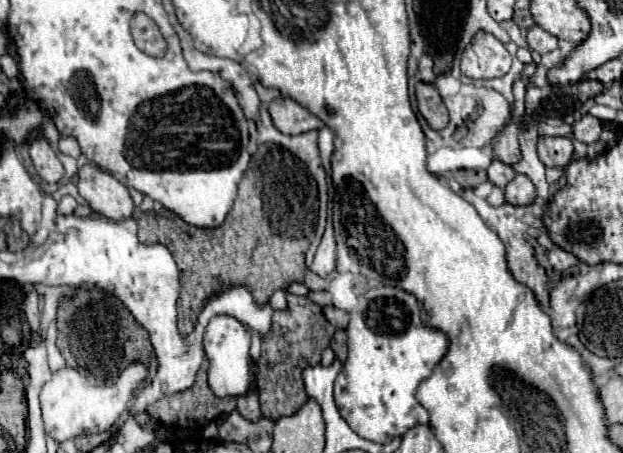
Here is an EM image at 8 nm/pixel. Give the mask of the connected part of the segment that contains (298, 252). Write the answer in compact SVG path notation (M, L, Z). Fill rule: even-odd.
M263 144L251 156L251 164L239 184L239 196L221 226L207 230L187 226L181 218L175 218L167 210L149 210L139 214L135 220L139 240L145 244L165 242L177 262L181 272L181 294L177 302L179 330L181 334L189 334L197 322L197 310L201 310L205 298L221 292L225 286L249 286L257 302L267 302L273 290L285 290L291 282L303 282L307 270L305 252L315 238L317 216L317 182L309 174L307 166L285 148L277 144Z

